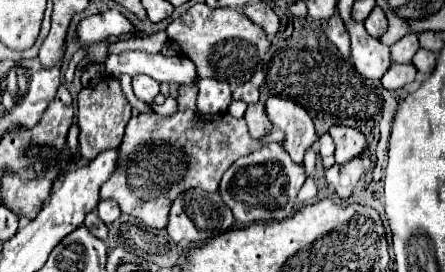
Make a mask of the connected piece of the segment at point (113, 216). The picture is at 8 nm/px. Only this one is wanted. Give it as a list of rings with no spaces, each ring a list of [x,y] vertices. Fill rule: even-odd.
[[[102,200],[102,202],[98,204],[96,212],[98,212],[98,216],[100,216],[106,224],[112,224],[112,222],[118,220],[118,216],[120,216],[120,208],[118,208],[118,204],[116,204],[114,200]]]

